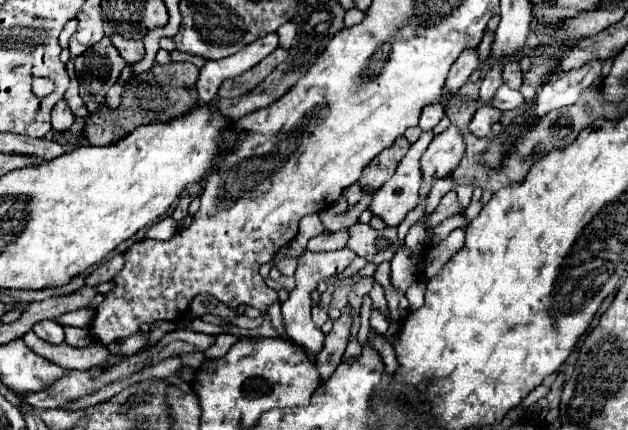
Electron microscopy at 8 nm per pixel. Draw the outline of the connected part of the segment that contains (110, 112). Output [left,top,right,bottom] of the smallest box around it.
[83,63,199,145]

